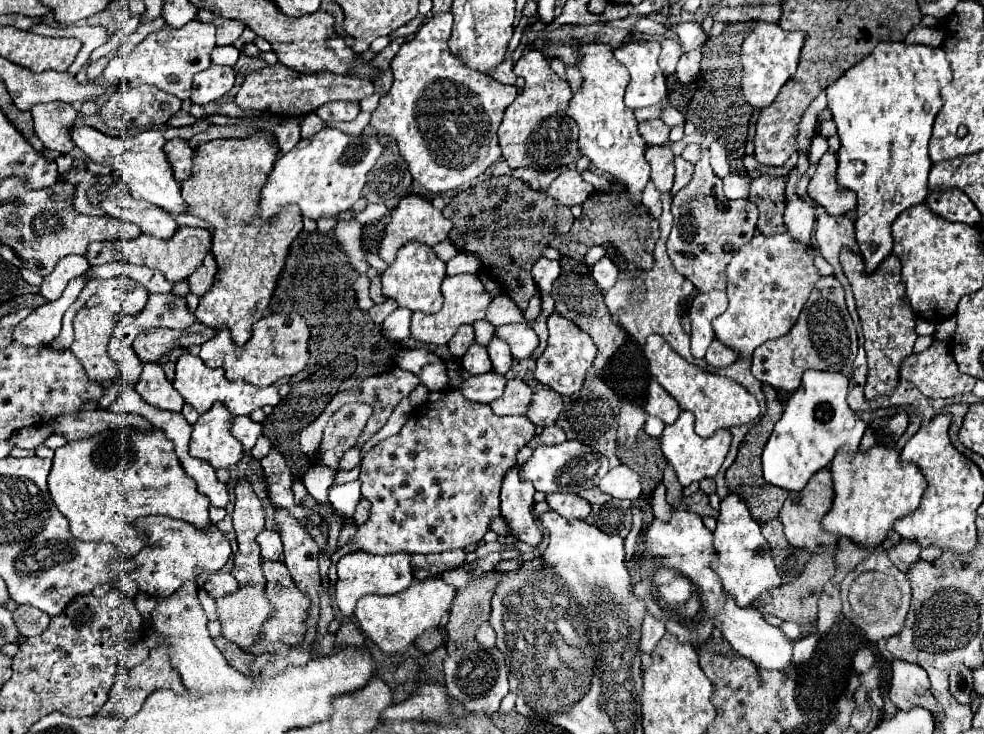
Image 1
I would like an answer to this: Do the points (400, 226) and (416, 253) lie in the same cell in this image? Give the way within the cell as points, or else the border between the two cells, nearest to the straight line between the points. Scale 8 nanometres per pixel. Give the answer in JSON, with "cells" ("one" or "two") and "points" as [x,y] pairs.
{"cells":"two","points":[[388,265],[395,261],[399,248],[407,245],[407,242],[417,241],[433,247]]}

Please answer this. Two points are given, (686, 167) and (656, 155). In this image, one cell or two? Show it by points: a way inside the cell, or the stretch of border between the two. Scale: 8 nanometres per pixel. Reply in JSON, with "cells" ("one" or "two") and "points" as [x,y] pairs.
{"cells":"two","points":[[670,193],[671,188],[674,184],[675,156]]}

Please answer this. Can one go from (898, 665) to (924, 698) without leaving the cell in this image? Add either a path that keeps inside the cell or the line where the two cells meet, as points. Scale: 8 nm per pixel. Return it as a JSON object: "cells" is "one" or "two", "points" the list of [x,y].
{"cells":"one","points":[[916,701]]}

